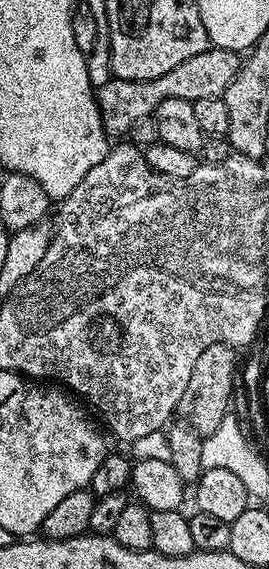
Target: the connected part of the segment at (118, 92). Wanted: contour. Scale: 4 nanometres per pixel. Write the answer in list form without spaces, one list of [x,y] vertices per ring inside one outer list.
[[[208,47],[199,55],[193,55],[191,59],[185,59],[171,71],[165,71],[163,75],[148,81],[126,81],[120,77],[112,77],[97,89],[99,102],[99,114],[103,120],[103,129],[108,135],[115,133],[127,133],[142,117],[150,118],[155,108],[161,103],[161,99],[172,97],[173,99],[185,99],[195,102],[202,97],[222,94],[229,87],[230,81],[238,72],[241,61],[234,49],[217,49]]]

